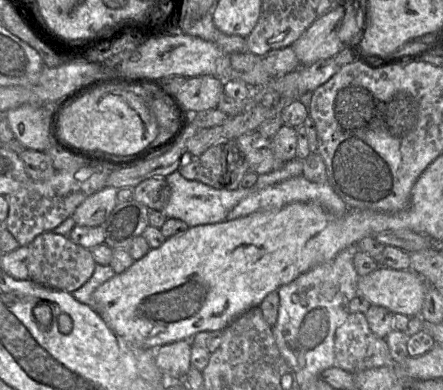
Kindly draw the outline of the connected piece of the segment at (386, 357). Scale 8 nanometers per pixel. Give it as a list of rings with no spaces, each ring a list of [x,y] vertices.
[[[349,313],[335,333],[335,365],[349,373],[392,364],[386,338],[376,336],[363,313]]]

